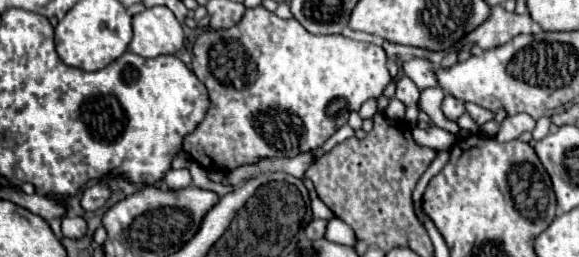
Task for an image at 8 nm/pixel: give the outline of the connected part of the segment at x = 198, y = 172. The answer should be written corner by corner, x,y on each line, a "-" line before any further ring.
195,161
191,162
188,169
191,173
194,185
199,188
214,191
220,197
233,190
232,186
224,186
221,183
215,183
209,180
207,177
207,170

